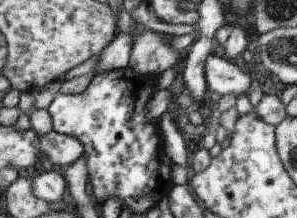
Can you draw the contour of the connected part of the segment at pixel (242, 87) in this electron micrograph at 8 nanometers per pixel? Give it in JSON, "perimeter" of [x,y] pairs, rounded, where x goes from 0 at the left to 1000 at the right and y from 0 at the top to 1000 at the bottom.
{"perimeter":[[[704,239],[684,289],[687,372],[697,413],[731,422],[741,440],[778,431],[791,450],[832,436],[845,362],[805,303],[764,284],[744,243]]]}

